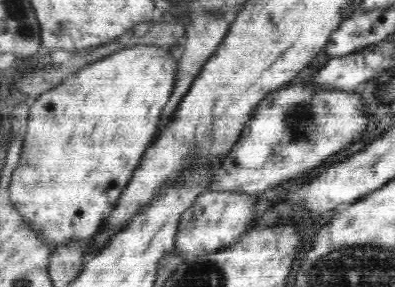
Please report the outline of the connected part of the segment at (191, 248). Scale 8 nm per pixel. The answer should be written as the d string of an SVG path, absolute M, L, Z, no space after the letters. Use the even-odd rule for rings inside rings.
M209 191L197 196L197 201L181 214L173 251L178 251L189 260L191 257L231 248L247 231L247 225L251 225L257 201L257 195L229 191Z

